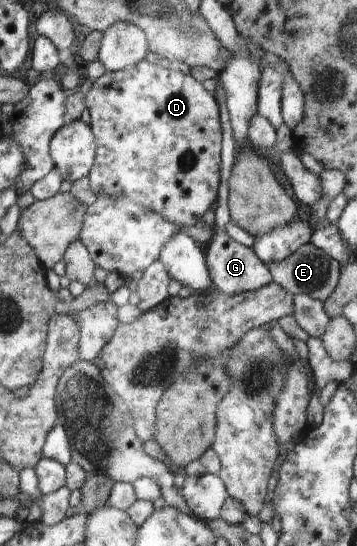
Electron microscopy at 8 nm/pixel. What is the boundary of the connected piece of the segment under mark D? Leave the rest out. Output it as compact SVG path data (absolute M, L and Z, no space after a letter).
M143 59L129 69L116 72L106 71L92 82L91 89L86 93L84 102L86 103L86 108L89 109L90 125L97 144L94 164L87 175L90 179L93 193L96 193L97 196L104 195L121 201L141 204L155 213L161 214L161 217L173 222L179 229L183 230L187 230L188 227L195 225L205 211L215 205L222 164L220 158L220 151L222 150L220 113L217 101L203 88L201 82L198 82L189 74L185 75L180 71L171 70L166 62L152 64Z

